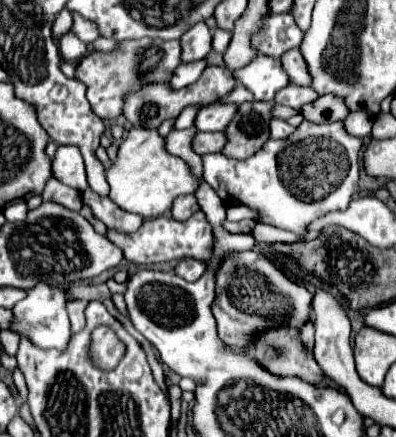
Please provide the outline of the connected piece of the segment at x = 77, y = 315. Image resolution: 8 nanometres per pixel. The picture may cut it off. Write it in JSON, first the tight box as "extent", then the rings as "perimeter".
{"extent":[68,300,88,326],"perimeter":[[[74,300],[74,302],[68,302],[68,316],[70,316],[70,322],[72,324],[82,324],[84,326],[84,310],[88,306],[88,300]]]}

